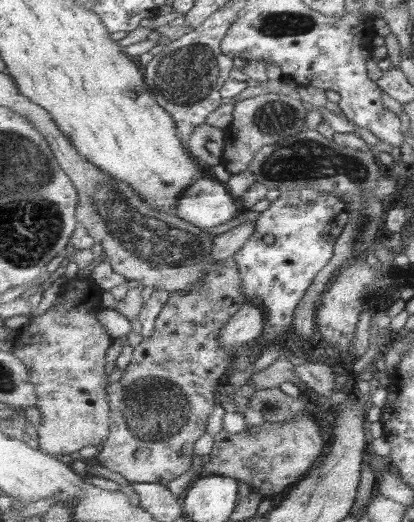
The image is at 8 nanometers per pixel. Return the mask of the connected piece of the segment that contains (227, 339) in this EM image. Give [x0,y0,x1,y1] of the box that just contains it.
[219,302,265,353]

